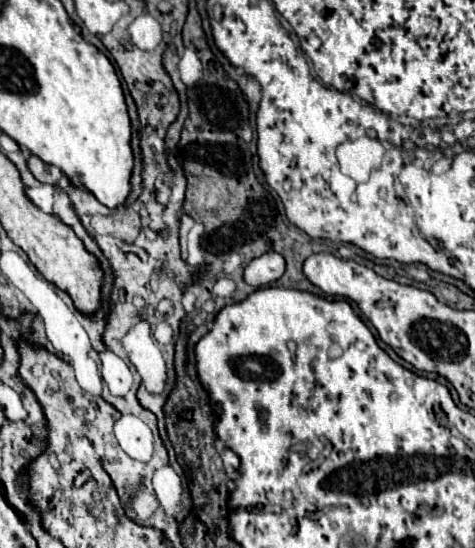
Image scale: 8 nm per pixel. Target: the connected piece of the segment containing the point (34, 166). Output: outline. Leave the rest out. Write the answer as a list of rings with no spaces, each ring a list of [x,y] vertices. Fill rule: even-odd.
[[[29,155],[27,157],[27,167],[41,183],[49,183],[51,185],[51,183],[57,183],[57,181],[63,181],[63,173],[55,165],[43,163],[37,155]]]

